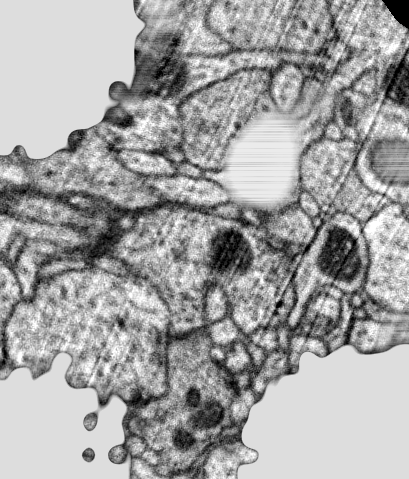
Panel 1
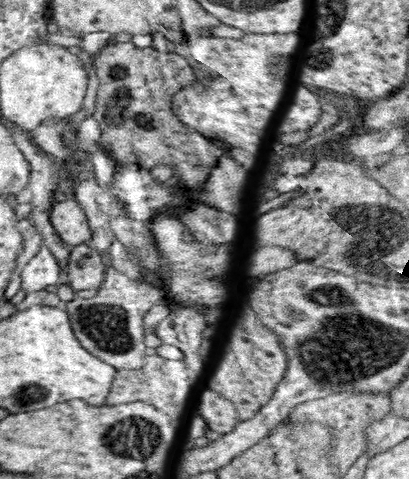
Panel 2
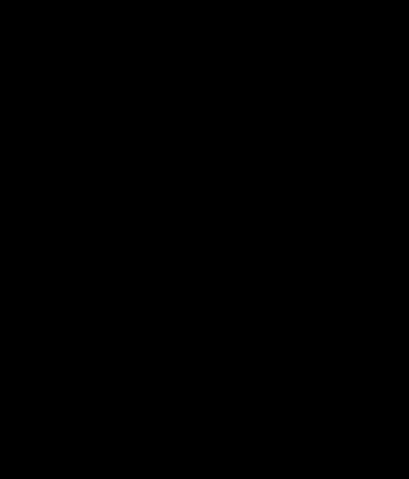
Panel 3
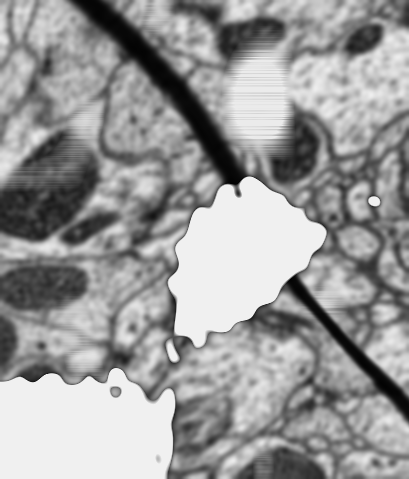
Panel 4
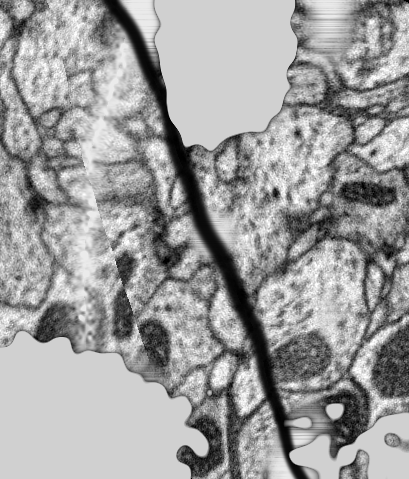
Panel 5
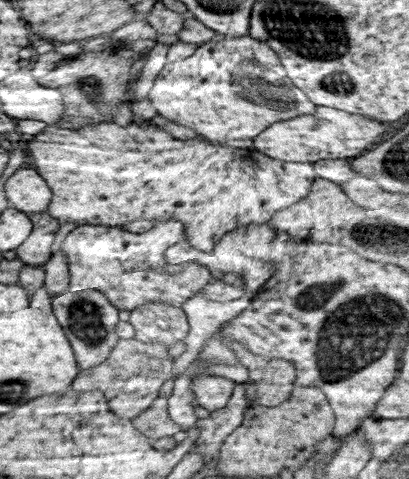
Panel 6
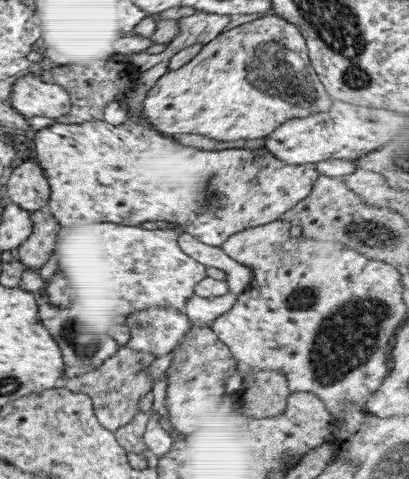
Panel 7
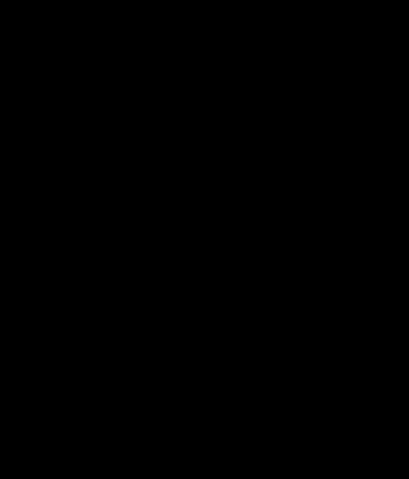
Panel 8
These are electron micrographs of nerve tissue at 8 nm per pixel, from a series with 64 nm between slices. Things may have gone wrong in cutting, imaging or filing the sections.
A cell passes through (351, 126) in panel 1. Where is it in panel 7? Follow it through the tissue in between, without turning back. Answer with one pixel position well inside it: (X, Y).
(131, 438)

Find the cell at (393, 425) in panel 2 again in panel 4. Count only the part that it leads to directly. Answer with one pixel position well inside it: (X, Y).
(15, 80)

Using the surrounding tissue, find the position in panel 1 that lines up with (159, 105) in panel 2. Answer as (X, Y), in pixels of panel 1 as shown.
(175, 401)

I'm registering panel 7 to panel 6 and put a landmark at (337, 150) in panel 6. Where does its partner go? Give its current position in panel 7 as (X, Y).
(347, 146)

